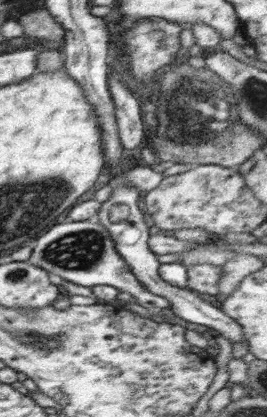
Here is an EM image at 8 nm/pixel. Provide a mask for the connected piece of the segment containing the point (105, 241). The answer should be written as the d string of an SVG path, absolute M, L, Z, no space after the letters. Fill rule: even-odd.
M98 215L86 221L54 225L48 233L36 239L30 261L36 267L60 275L62 279L82 287L111 285L119 291L127 291L142 307L149 310L159 311L170 306L165 297L150 293L136 279L126 260L116 251L112 236L106 231L106 227L100 225Z

